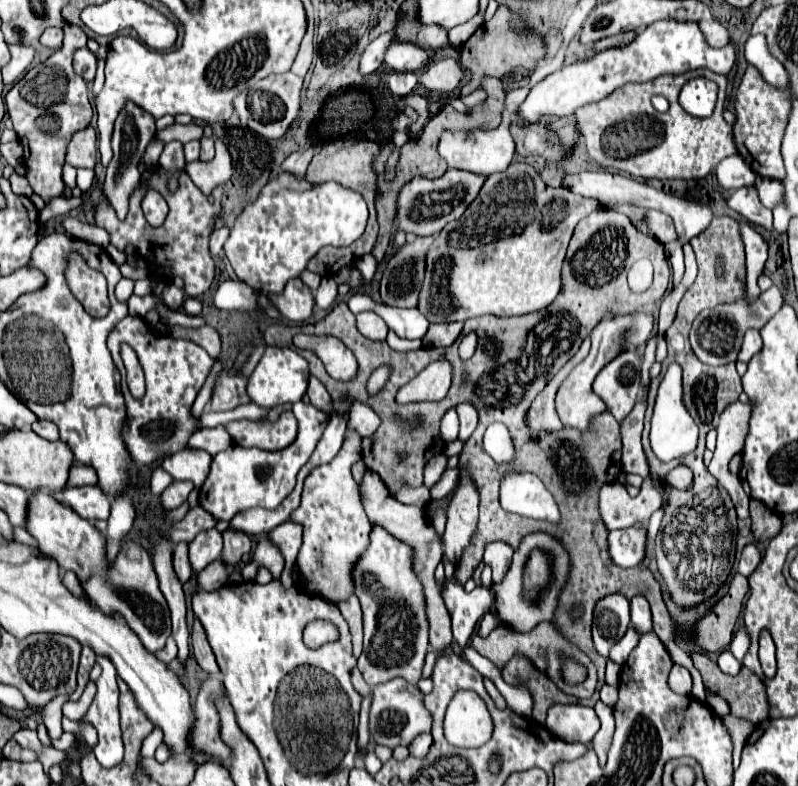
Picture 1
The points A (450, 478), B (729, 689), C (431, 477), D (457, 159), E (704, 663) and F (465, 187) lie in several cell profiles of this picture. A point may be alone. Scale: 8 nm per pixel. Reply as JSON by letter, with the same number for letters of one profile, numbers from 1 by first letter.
{"A":1,"B":2,"C":3,"D":4,"E":2,"F":5}

